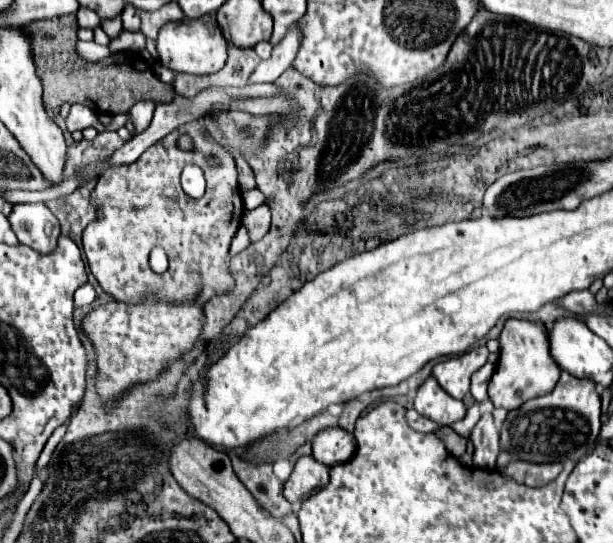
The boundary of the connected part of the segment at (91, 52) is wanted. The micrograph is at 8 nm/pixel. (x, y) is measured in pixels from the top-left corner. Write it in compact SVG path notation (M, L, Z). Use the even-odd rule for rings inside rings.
M77 42L75 52L79 50L79 58L87 60L87 62L99 62L105 56L109 56L109 48L107 46L99 46L95 42Z

